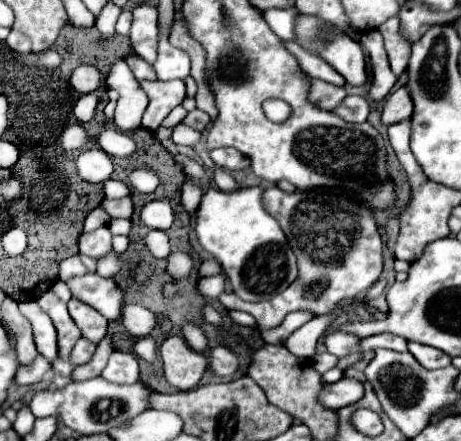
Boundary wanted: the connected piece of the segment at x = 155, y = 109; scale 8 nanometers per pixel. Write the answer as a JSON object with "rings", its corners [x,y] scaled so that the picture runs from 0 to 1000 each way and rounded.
{"rings":[[[338,181],[338,186],[304,186],[304,190],[325,222],[325,236],[308,268],[308,290],[334,299],[364,263],[364,254],[403,222],[403,190],[395,181],[369,181],[369,186]]]}

